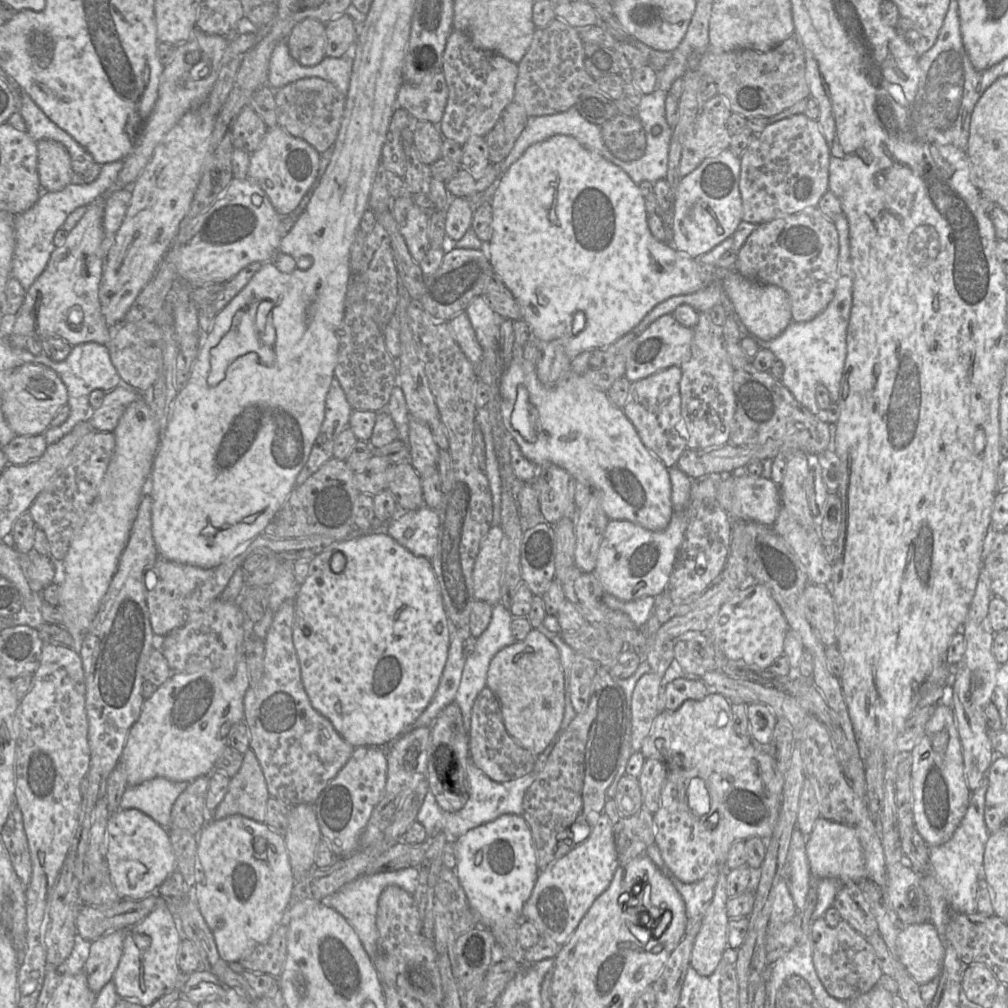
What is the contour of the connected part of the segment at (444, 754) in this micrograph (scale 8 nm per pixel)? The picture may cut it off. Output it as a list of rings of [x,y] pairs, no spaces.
[[[456,702],[444,707],[430,726],[431,737],[428,749],[428,781],[430,791],[438,805],[447,812],[464,807],[469,799],[466,765],[469,758],[468,733]]]

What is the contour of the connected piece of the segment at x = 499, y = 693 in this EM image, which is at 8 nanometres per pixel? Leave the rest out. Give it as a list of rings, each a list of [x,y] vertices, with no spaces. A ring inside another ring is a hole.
[[[533,628],[524,640],[504,647],[492,658],[486,679],[486,687],[499,700],[507,732],[519,745],[534,755],[539,755],[546,749],[560,728],[565,708],[565,683],[566,675],[557,647],[536,628]]]

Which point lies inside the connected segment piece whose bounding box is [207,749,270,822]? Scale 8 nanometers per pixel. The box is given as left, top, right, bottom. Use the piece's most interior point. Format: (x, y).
(247, 795)

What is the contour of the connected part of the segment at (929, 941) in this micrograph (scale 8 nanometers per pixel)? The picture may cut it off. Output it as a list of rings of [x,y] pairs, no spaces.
[[[932,922],[902,927],[897,937],[897,958],[919,984],[930,982],[942,972],[945,948]]]

